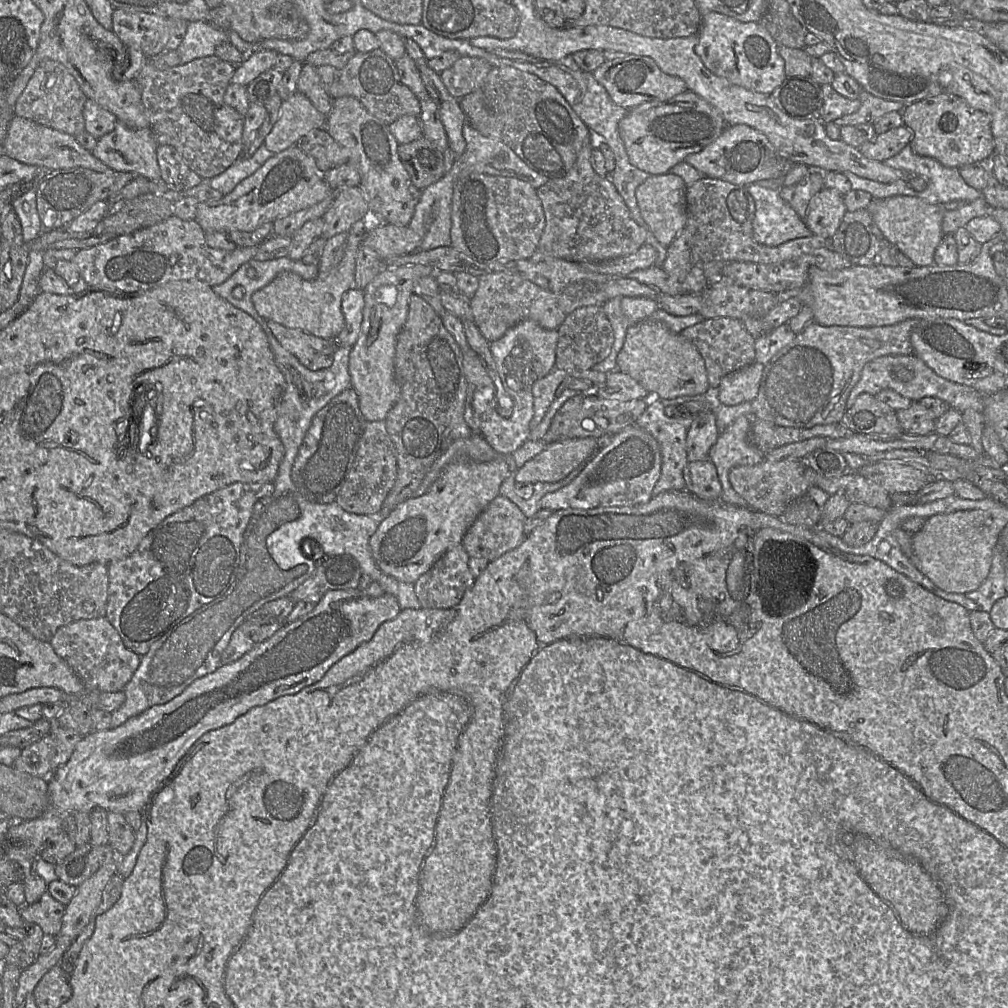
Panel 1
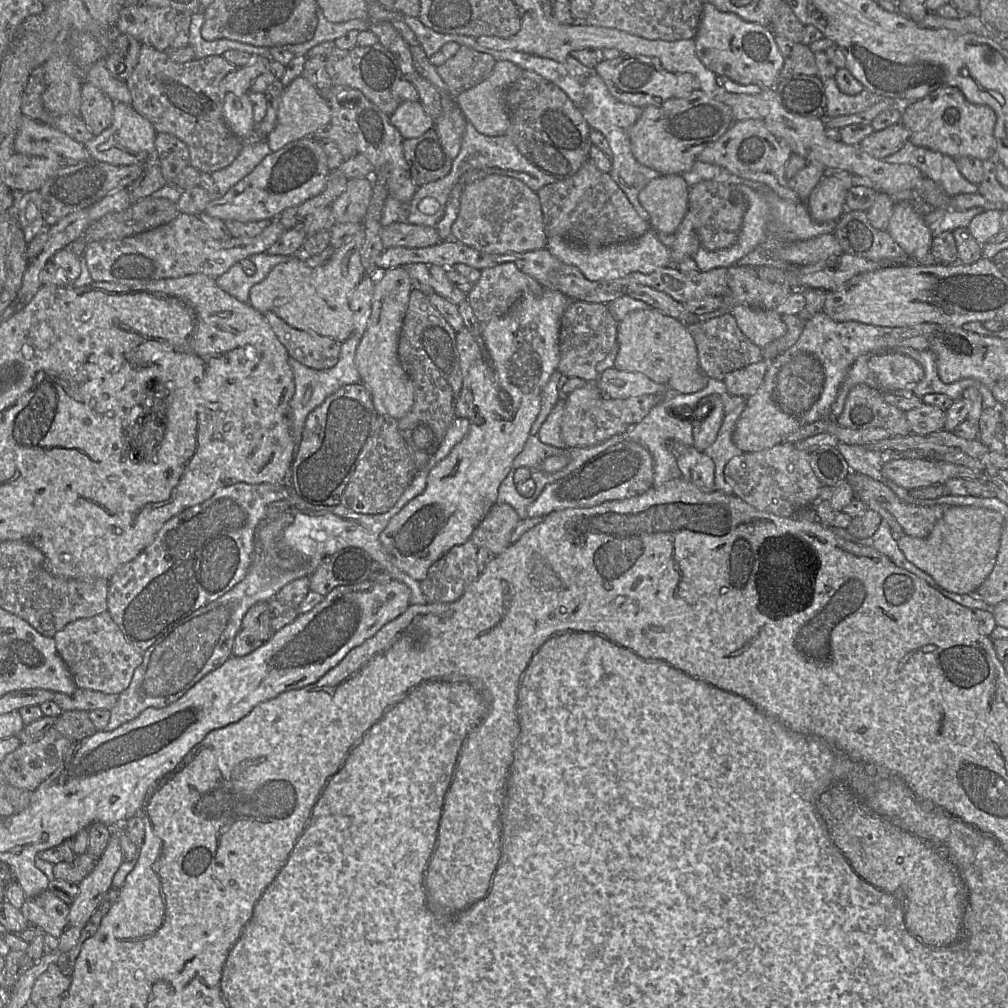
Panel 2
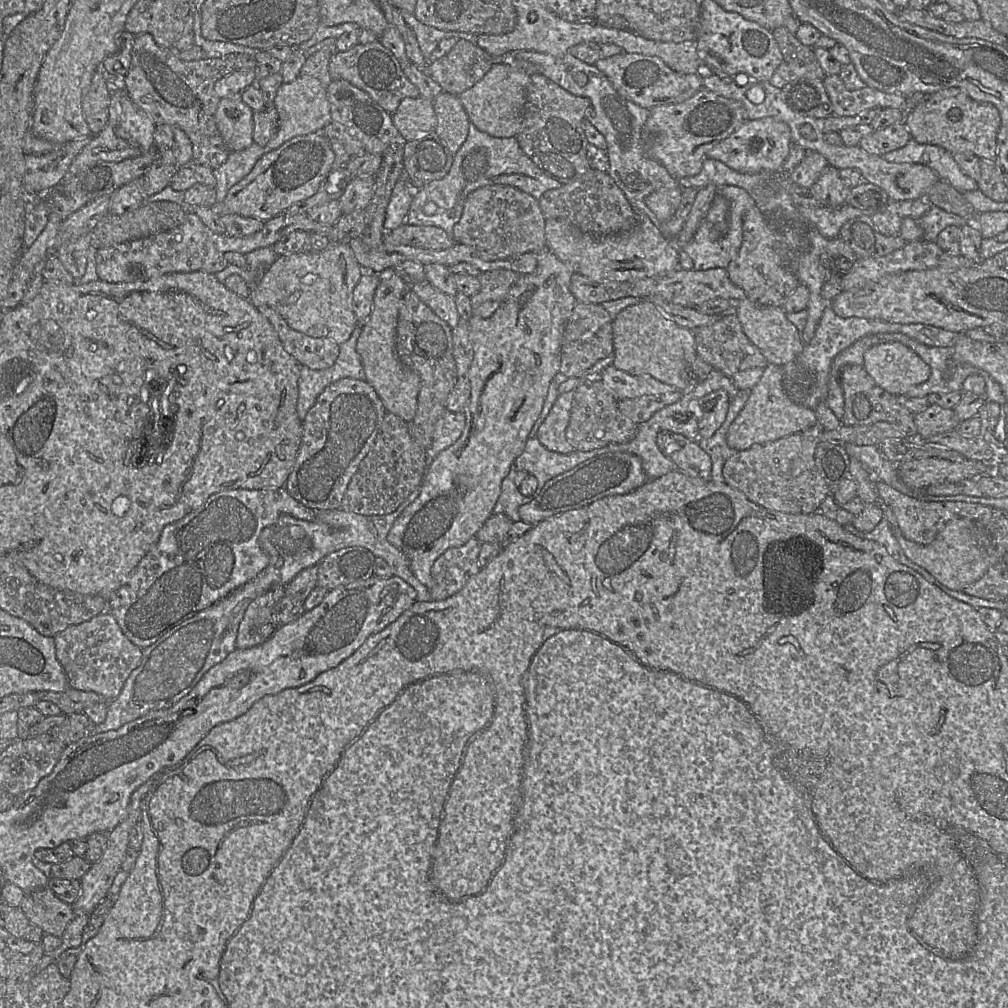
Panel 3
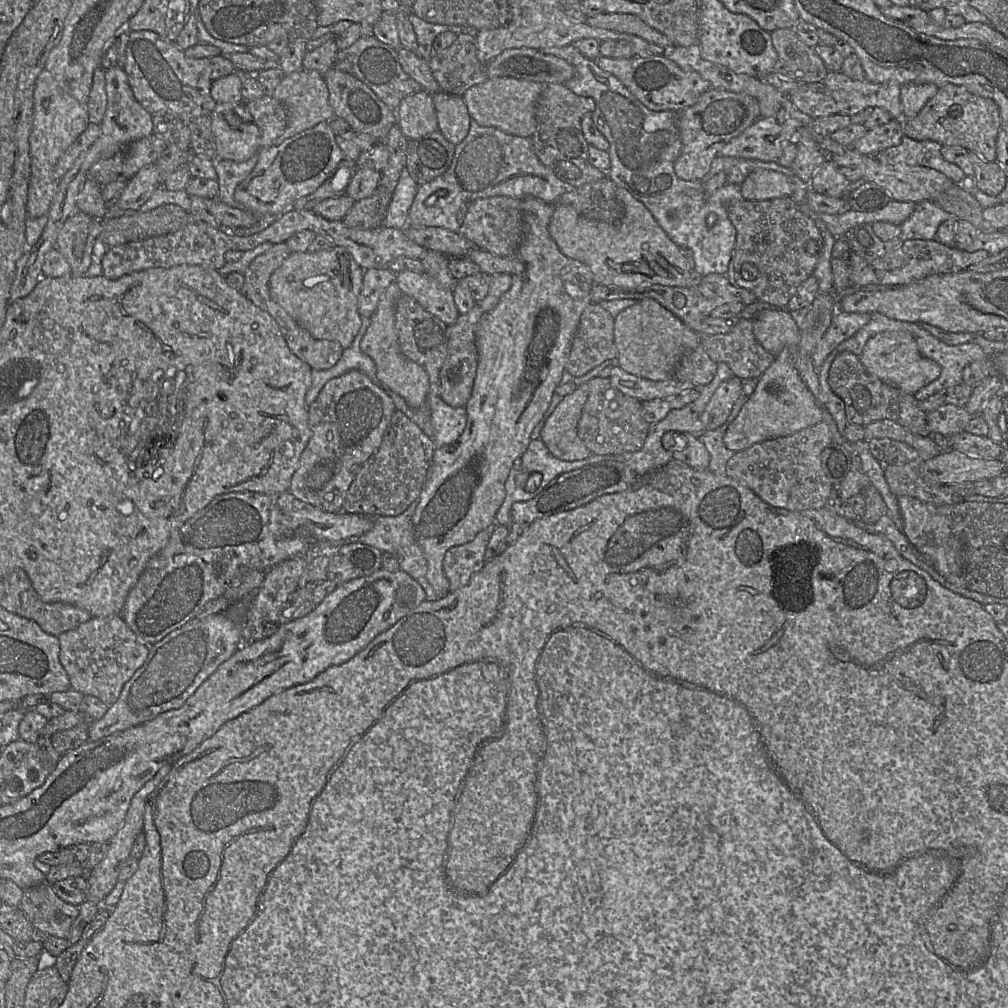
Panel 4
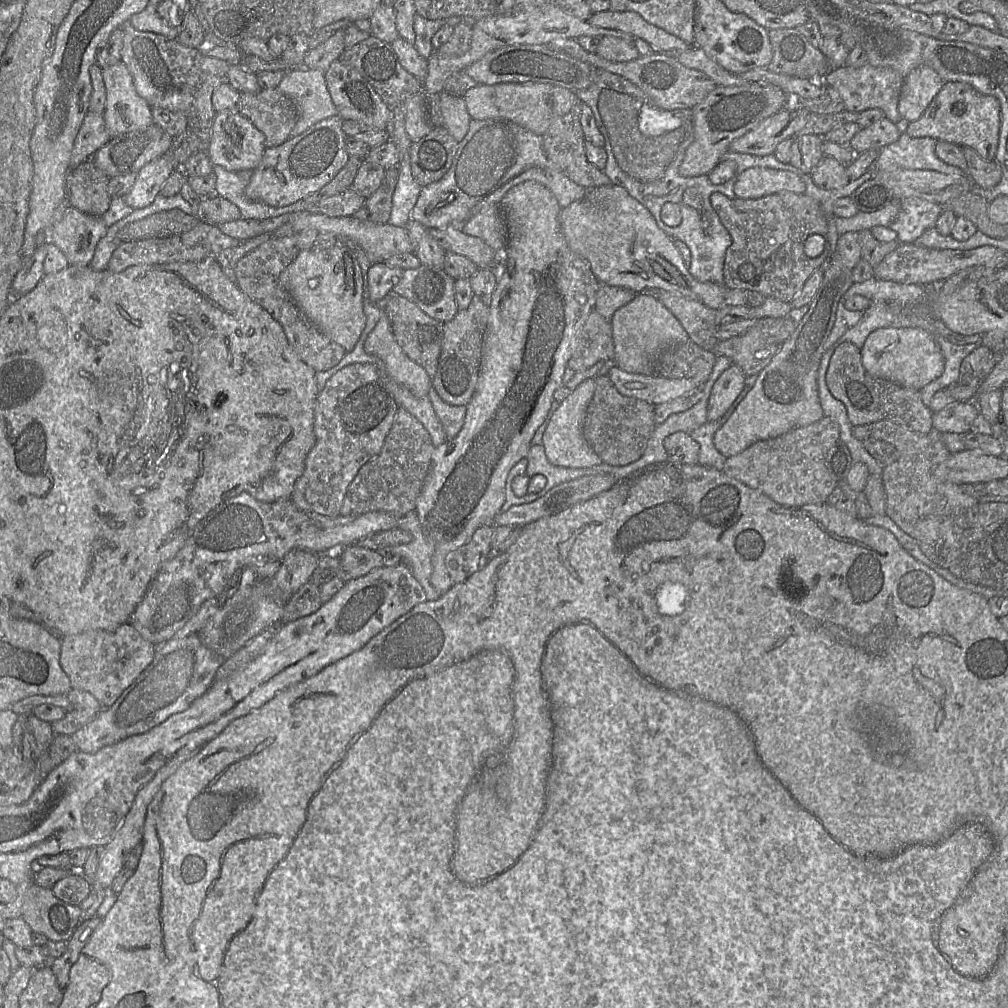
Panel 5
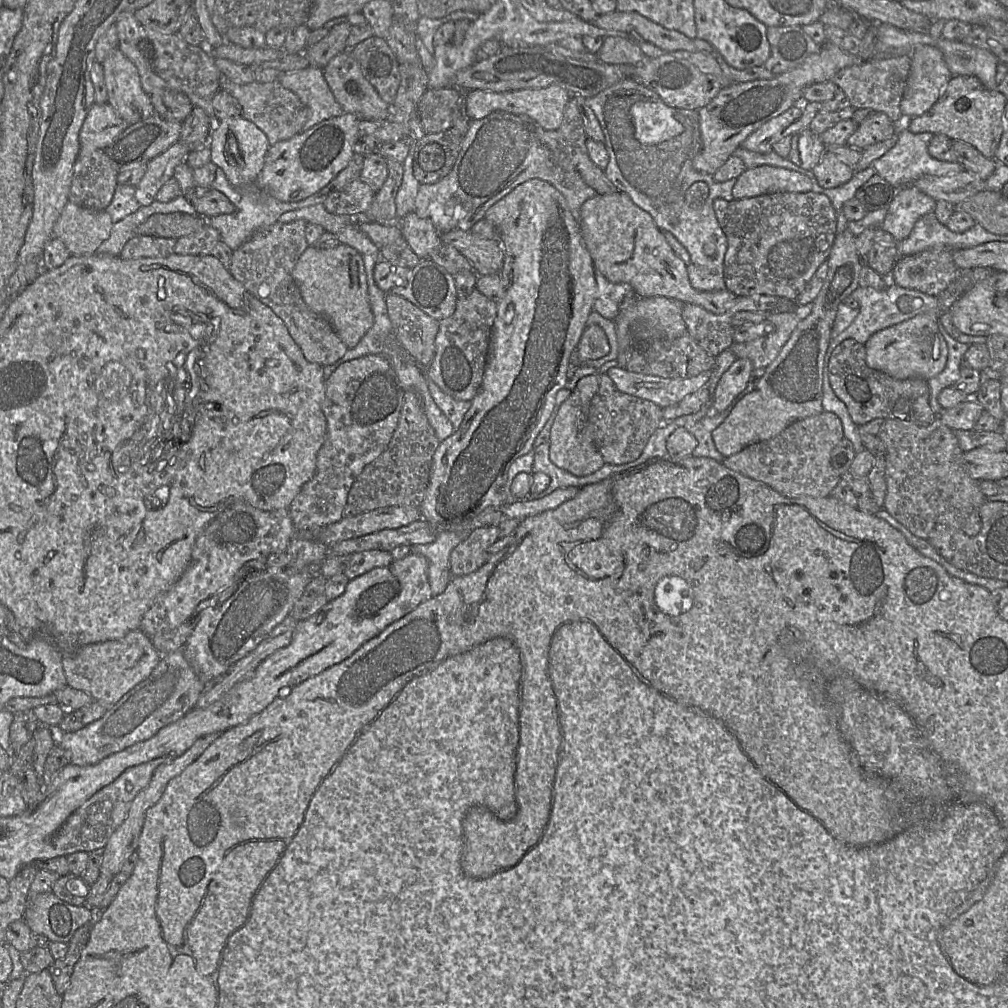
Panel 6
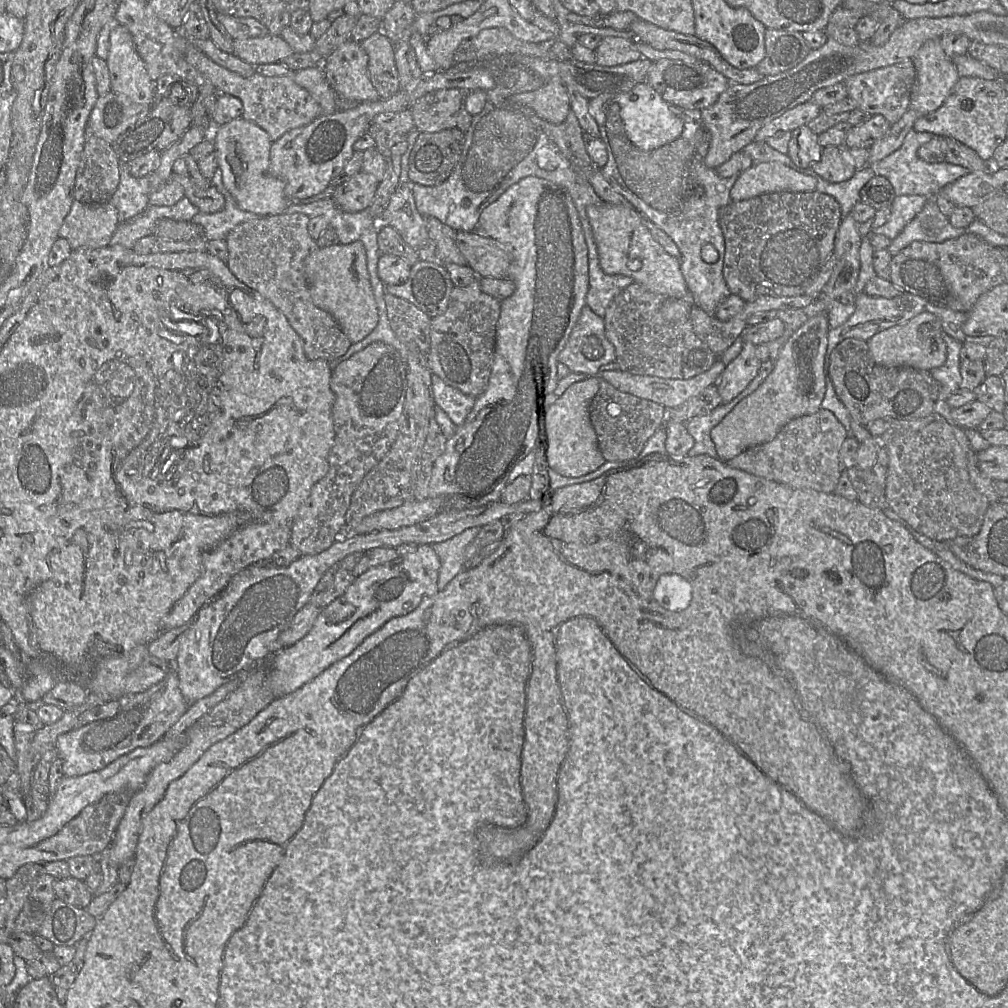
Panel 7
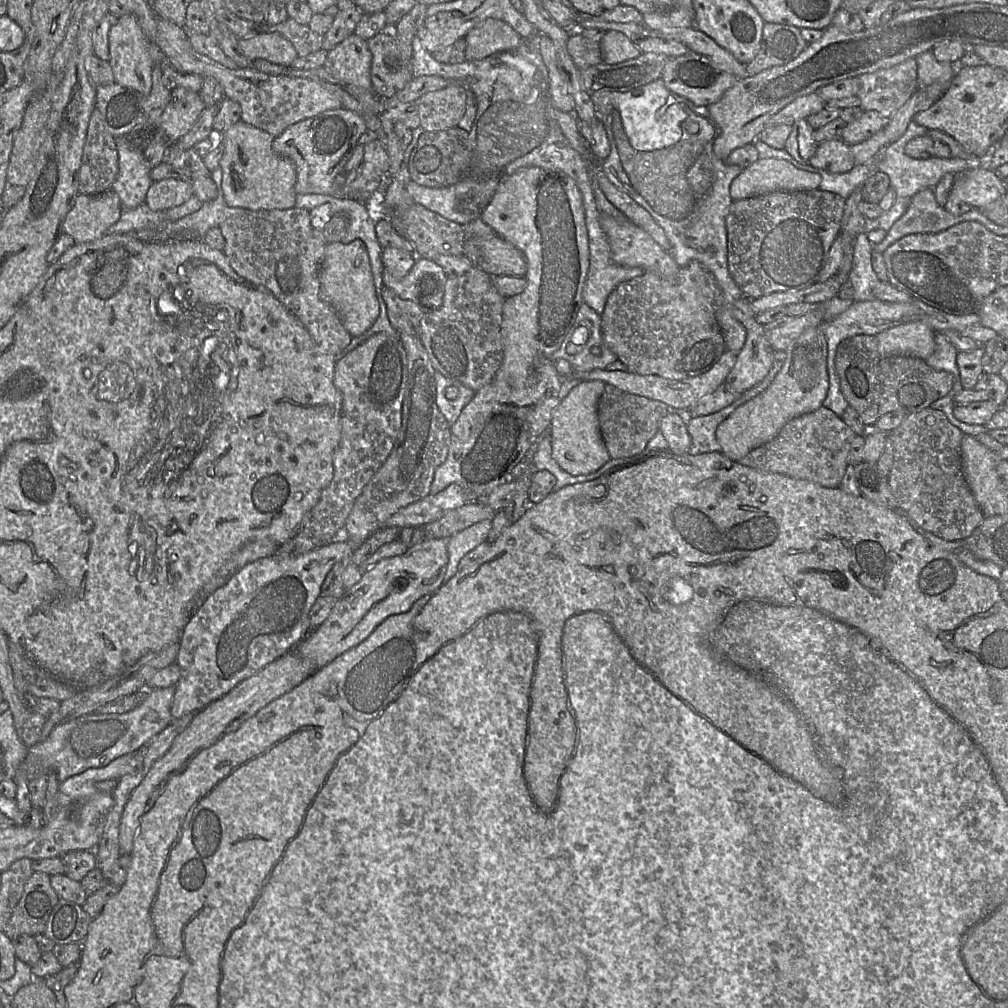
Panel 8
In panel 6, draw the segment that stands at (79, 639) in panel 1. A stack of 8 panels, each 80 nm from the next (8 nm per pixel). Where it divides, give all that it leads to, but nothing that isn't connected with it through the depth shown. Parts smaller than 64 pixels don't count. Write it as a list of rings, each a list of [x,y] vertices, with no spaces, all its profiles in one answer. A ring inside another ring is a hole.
[[[137,629],[128,632],[121,639],[88,644],[74,654],[64,655],[62,657],[62,664],[67,685],[85,691],[94,699],[94,701],[98,701],[110,708],[127,692],[146,679],[157,666],[161,657],[162,655],[153,646],[151,638],[144,634],[140,629]]]

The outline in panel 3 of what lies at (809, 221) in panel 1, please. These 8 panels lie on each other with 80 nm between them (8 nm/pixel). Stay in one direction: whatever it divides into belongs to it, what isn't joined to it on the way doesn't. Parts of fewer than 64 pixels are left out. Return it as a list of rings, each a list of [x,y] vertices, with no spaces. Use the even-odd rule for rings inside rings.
[[[828,165],[810,190],[824,207],[838,208],[845,204],[852,187],[839,176],[839,169]]]

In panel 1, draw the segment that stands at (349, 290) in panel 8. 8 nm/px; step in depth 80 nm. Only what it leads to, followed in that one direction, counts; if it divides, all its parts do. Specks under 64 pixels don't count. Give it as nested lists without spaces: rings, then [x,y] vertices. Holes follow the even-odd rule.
[[[370,221],[354,223],[348,231],[345,254],[328,274],[318,274],[314,280],[304,280],[294,272],[282,272],[268,285],[252,295],[257,313],[266,320],[287,328],[300,329],[314,336],[334,341],[345,326],[341,309],[342,296],[354,288],[356,258],[363,239],[370,230]]]

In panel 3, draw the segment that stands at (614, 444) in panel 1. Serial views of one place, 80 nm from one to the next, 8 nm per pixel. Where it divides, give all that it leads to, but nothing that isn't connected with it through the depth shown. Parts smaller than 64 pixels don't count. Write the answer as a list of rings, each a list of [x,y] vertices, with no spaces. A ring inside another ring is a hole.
[[[608,452],[580,463],[575,468],[550,479],[530,503],[519,507],[518,512],[524,522],[537,524],[549,517],[582,508],[604,497],[630,493],[647,480],[641,459],[637,455]]]

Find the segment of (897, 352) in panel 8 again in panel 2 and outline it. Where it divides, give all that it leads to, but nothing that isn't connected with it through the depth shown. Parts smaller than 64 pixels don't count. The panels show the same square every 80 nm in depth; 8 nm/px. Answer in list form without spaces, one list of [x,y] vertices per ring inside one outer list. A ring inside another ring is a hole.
[[[891,351],[874,354],[868,367],[877,379],[878,390],[883,393],[905,389],[924,377],[923,367],[917,361]]]

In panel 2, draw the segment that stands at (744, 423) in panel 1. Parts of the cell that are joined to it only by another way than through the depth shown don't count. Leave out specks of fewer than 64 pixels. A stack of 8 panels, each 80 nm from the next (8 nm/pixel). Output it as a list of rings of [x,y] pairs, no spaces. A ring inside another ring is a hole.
[[[740,404],[733,411],[725,414],[714,443],[703,451],[703,453],[710,457],[714,462],[715,490],[728,495],[733,494],[733,491],[725,481],[724,468],[733,457],[739,456],[743,453],[743,451],[741,451],[732,440],[732,434],[736,422],[738,421],[743,410],[744,404]]]

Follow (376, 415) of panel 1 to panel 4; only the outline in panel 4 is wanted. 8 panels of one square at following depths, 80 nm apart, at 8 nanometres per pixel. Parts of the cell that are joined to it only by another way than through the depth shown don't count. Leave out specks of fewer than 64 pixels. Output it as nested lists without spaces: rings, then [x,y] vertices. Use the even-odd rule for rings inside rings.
[[[396,281],[388,286],[379,300],[376,311],[371,316],[370,325],[360,342],[360,349],[374,361],[376,375],[382,383],[382,388],[400,395],[411,408],[418,408],[427,401],[429,377],[421,365],[408,359],[400,349],[395,328],[395,315],[397,302],[401,295]]]

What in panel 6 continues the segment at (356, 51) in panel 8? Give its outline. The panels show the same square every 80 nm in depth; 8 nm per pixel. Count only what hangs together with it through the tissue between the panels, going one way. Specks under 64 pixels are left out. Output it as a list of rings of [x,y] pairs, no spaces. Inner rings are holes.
[[[346,50],[323,68],[324,77],[336,101],[346,113],[363,119],[387,119],[389,104],[381,99],[365,78],[358,62]]]

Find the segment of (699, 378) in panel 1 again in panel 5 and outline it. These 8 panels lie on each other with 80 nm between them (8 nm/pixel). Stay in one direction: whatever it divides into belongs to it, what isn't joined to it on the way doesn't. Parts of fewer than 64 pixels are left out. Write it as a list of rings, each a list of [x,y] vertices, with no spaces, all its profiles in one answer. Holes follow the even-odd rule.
[[[636,294],[627,305],[619,308],[611,319],[614,361],[628,372],[643,375],[654,374],[654,361],[662,351],[690,340],[679,320],[656,298]]]

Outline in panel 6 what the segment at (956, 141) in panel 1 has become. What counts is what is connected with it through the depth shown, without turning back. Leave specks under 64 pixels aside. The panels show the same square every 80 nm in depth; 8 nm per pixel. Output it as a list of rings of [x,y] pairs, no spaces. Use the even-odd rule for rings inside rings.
[[[953,76],[938,101],[923,115],[905,119],[903,127],[912,133],[942,134],[975,147],[983,156],[994,159],[1003,134],[1005,96],[987,89],[977,77]]]

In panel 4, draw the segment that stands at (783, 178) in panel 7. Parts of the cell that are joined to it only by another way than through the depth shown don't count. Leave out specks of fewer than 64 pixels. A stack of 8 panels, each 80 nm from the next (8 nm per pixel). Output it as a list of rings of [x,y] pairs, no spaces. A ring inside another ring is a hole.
[[[755,169],[750,172],[740,185],[744,200],[764,201],[782,197],[790,197],[793,184],[783,173]]]

